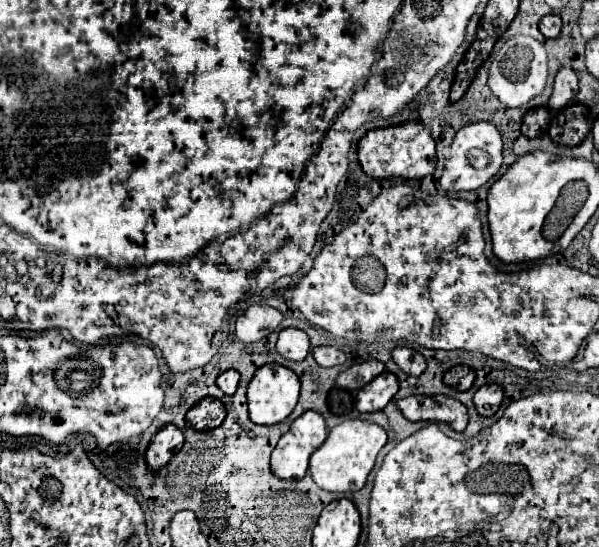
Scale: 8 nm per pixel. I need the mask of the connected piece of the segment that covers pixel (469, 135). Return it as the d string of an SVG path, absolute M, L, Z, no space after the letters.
M479 121L473 125L465 125L463 129L457 131L451 149L449 149L449 159L445 163L445 171L441 177L441 187L445 191L475 191L483 187L501 167L503 163L503 141L495 125Z

